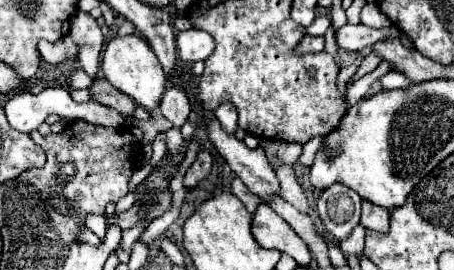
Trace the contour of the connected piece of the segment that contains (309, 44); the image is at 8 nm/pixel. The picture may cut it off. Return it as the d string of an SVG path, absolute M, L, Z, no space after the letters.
M305 35L299 45L295 45L295 51L297 55L305 55L305 53L319 53L323 51L323 37L311 37L311 35Z

